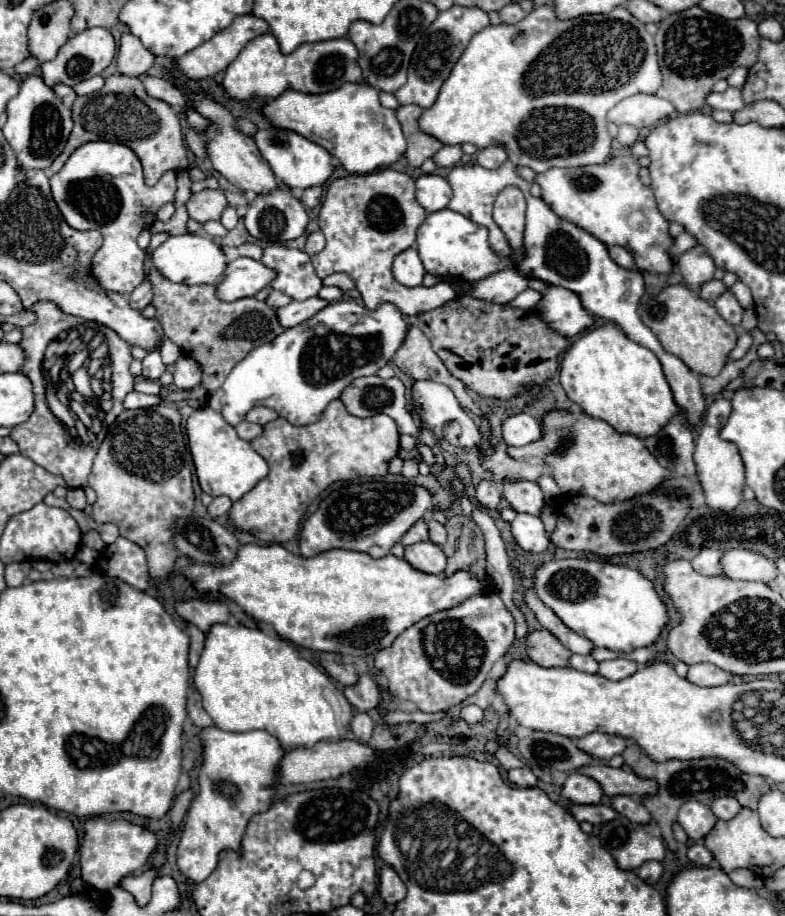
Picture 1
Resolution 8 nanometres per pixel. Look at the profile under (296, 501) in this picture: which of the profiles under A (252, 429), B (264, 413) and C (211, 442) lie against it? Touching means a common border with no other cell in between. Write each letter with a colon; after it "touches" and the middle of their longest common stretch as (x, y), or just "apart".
A: touches (259, 435)
B: touches (270, 421)
C: touches (263, 477)

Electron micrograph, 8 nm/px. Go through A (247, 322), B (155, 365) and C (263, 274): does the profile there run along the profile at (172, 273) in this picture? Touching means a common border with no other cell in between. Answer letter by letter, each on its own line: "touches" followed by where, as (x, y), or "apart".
A: touches (178, 282)
B: apart
C: touches (224, 274)

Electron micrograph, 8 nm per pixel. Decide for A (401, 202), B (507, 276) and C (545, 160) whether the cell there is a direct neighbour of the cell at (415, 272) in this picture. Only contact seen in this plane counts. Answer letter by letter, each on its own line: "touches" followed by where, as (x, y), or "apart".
A: touches (392, 272)
B: apart
C: apart

